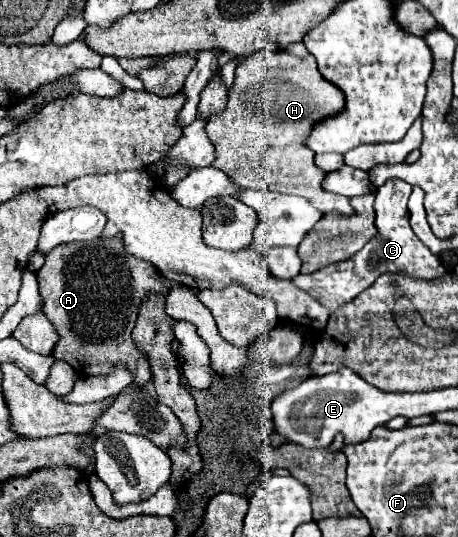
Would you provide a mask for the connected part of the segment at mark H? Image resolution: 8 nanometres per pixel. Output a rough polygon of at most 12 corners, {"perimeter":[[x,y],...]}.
{"perimeter":[[258,50],[206,124],[214,168],[242,188],[322,190],[304,146],[344,94],[312,56]]}

